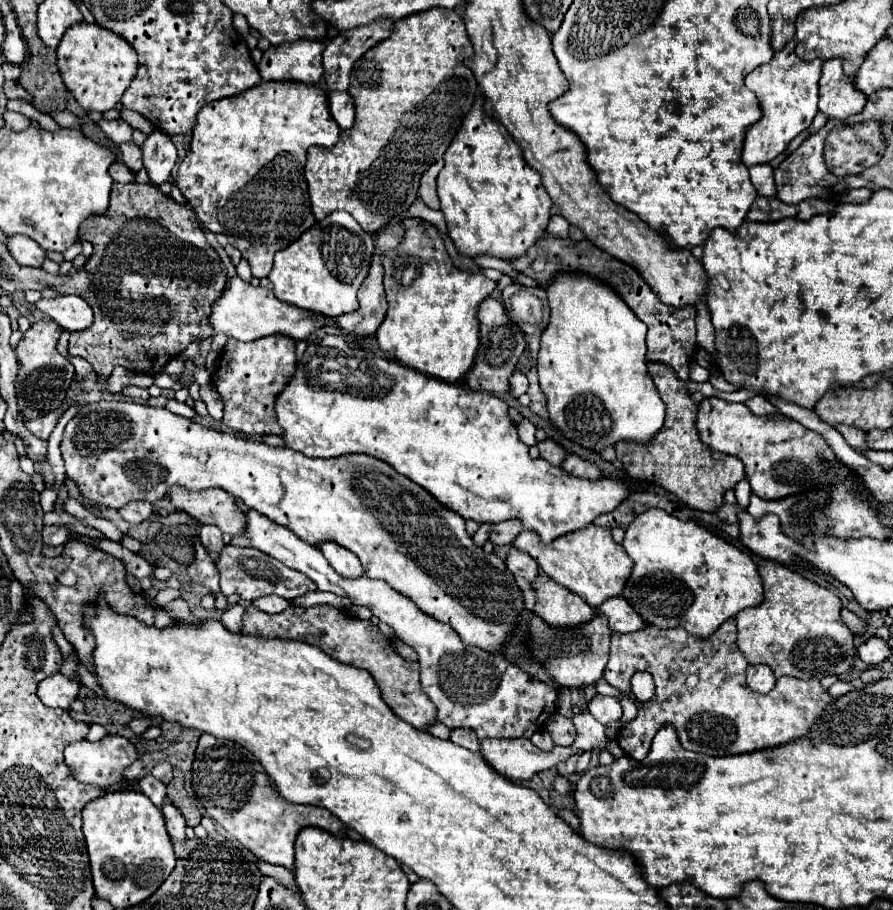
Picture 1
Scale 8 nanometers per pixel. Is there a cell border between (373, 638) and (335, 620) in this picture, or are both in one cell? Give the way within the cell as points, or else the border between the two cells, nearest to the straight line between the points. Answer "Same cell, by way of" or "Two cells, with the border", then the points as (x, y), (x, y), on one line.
Same cell, by way of (354, 633)

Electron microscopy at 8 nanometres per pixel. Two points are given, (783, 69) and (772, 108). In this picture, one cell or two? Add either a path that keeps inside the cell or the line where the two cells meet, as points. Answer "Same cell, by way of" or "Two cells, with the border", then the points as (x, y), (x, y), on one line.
Same cell, by way of (779, 89), (775, 98)

